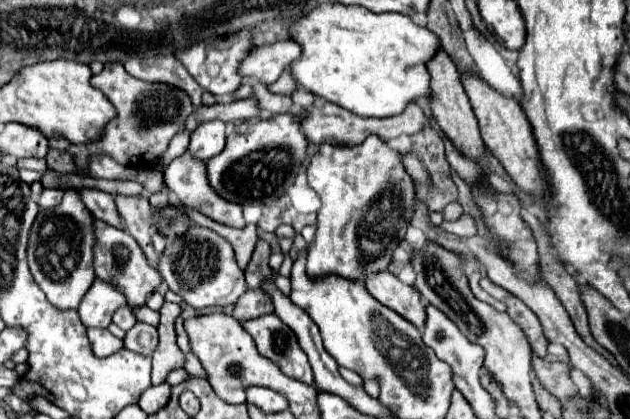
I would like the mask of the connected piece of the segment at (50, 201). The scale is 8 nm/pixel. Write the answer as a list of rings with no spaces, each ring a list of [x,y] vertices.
[[[44,189],[42,195],[40,195],[38,205],[40,205],[42,209],[52,209],[52,207],[56,207],[60,201],[62,201],[62,189]]]

